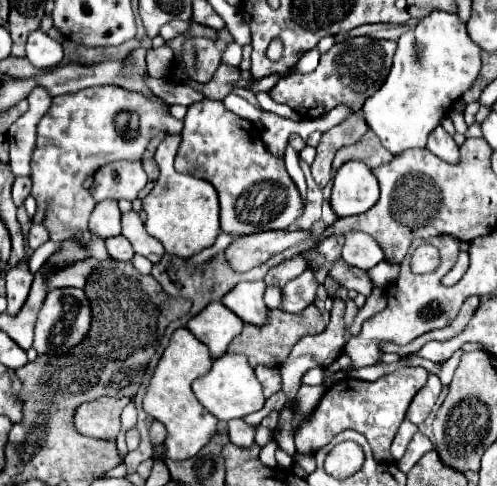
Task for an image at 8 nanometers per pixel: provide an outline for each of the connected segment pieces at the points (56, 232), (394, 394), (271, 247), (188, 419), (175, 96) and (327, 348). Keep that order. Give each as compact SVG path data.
M117 86L85 88L75 94L63 94L53 98L51 108L37 124L37 144L31 156L31 180L33 180L31 196L37 200L37 214L33 222L41 222L43 226L47 226L51 240L57 242L67 240L73 234L71 232L73 228L81 228L81 230L87 228L87 220L95 208L95 200L83 188L85 178L113 160L141 160L153 136L157 136L159 132L181 132L181 128L183 128L183 120L177 120L171 114L167 114L163 100L151 102L137 92L127 92Z
M399 368L393 374L387 374L375 382L363 382L353 378L345 378L337 382L321 398L321 406L317 406L317 414L313 414L313 418L305 422L305 426L301 426L301 430L295 434L297 454L315 454L325 444L329 444L333 436L351 428L361 432L367 438L377 462L389 462L391 460L389 448L395 438L395 432L403 422L413 396L427 382L427 374L429 372L425 368Z
M271 230L271 232L241 236L225 250L225 258L235 272L247 272L267 262L271 256L303 242L305 238L307 238L307 232L301 232L301 230L297 232Z
M177 328L165 348L153 378L143 396L143 410L167 428L167 458L187 460L193 458L217 432L217 420L197 402L191 392L191 382L209 372L213 358L203 342L199 342L187 328Z
M147 76L147 84L151 86L153 94L165 98L165 102L167 102L169 106L173 106L173 104L191 106L191 104L201 102L201 100L205 98L203 94L195 92L191 86L187 86L187 84L175 84L175 82L171 84L171 82L167 82L167 78L165 78L165 80L157 80L157 78Z
M333 298L333 308L330 312L330 321L326 328L319 334L319 336L313 336L313 338L305 338L303 342L299 340L291 354L287 358L287 362L280 366L281 380L283 380L283 392L287 396L287 402L293 402L295 400L295 394L301 386L301 378L307 370L311 368L317 368L317 366L329 366L333 360L337 360L341 354L343 354L343 344L345 344L345 338L343 338L343 332L345 332L345 326L343 326L343 312L345 312L345 302L341 298Z

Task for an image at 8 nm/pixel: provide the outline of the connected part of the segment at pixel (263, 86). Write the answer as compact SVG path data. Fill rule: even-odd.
M267 76L267 78L261 78L261 80L253 80L253 84L249 86L251 92L267 92L269 88L273 88L277 84L281 76Z

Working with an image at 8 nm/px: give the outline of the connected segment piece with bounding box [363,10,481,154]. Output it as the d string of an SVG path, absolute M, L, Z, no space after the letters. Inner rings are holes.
M435 10L429 16L421 18L413 30L405 32L399 38L391 72L385 84L365 102L363 116L369 128L379 136L379 140L391 154L399 154L409 148L425 148L431 130L441 122L443 116L447 115L447 108L451 108L453 102L475 82L479 68L481 68L481 50L477 44L471 42L465 24L461 24L459 16Z

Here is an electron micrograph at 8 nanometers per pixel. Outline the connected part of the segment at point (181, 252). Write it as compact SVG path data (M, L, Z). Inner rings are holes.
M165 134L161 140L155 160L159 164L161 176L155 184L155 188L143 198L143 210L147 214L145 220L145 230L157 238L169 254L181 256L181 258L191 258L199 254L201 250L209 248L215 244L219 230L219 200L217 200L217 190L195 176L189 174L179 174L173 166L177 150L179 150L179 140L181 134Z

